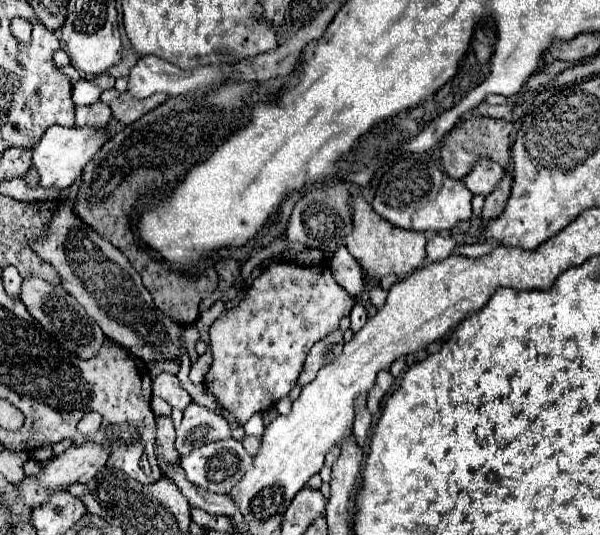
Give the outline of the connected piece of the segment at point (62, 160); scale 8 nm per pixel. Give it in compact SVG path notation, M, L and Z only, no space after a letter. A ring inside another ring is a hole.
M51 126L45 130L39 144L31 148L31 168L39 174L39 186L41 188L55 188L65 190L71 186L79 176L83 166L95 156L95 152L105 144L105 138L109 138L109 128L105 130L93 130L93 128L65 128L65 126Z

